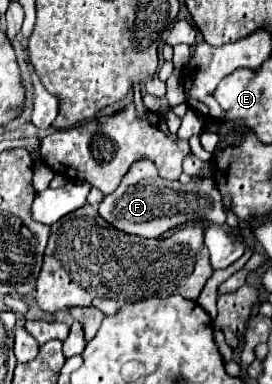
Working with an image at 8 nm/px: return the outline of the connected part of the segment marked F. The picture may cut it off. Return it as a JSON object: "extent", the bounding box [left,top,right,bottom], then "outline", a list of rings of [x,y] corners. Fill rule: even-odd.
{"extent":[101,162,225,238],"outline":[[[135,162],[125,174],[115,192],[107,194],[101,202],[101,216],[113,228],[127,234],[137,234],[141,238],[159,238],[167,230],[185,224],[207,220],[213,224],[225,224],[225,210],[221,204],[221,194],[213,178],[191,180],[187,186],[181,182],[169,182],[159,178],[151,162]]]}

